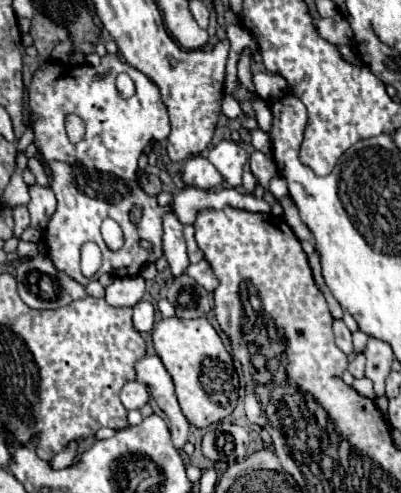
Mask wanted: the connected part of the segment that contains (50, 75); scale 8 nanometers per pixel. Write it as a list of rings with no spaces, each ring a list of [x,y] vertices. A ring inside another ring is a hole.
[[[106,53],[98,67],[64,68],[58,63],[44,63],[30,85],[30,111],[30,123],[36,133],[34,141],[52,171],[50,187],[58,199],[58,209],[44,231],[50,261],[80,285],[88,285],[88,279],[80,271],[80,247],[86,241],[94,241],[102,251],[102,267],[96,277],[102,273],[112,277],[138,275],[146,263],[162,255],[162,217],[172,211],[172,205],[158,205],[156,197],[144,193],[136,181],[142,151],[153,139],[162,141],[170,135],[170,121],[166,107],[162,107],[158,87],[144,73],[122,63],[118,53]],[[122,71],[136,83],[136,95],[128,101],[118,95],[114,85],[116,75]],[[68,113],[80,115],[86,123],[86,135],[76,145],[68,141],[64,131],[64,117]],[[134,205],[142,207],[138,225],[132,225],[128,219]],[[106,217],[116,219],[124,231],[124,245],[118,251],[106,249],[102,241],[100,225]],[[140,239],[150,241],[152,251],[142,249],[138,245]]]

